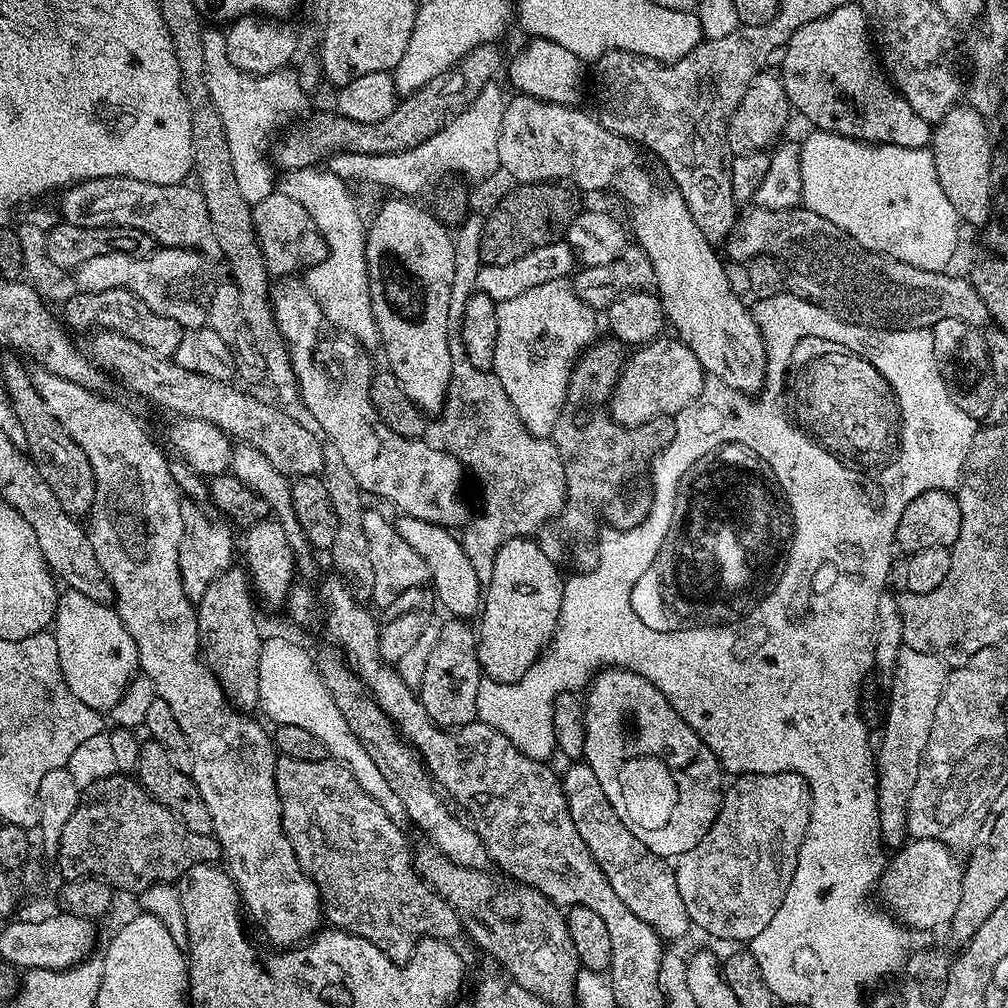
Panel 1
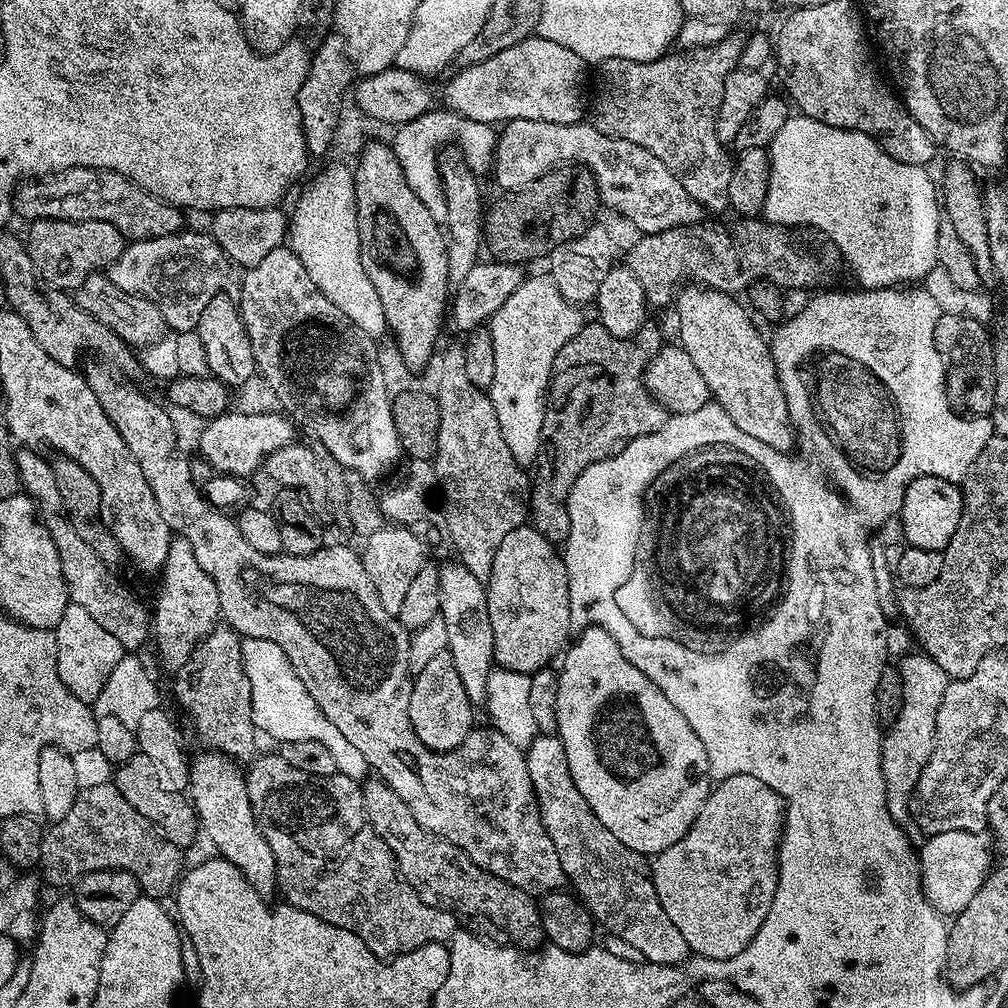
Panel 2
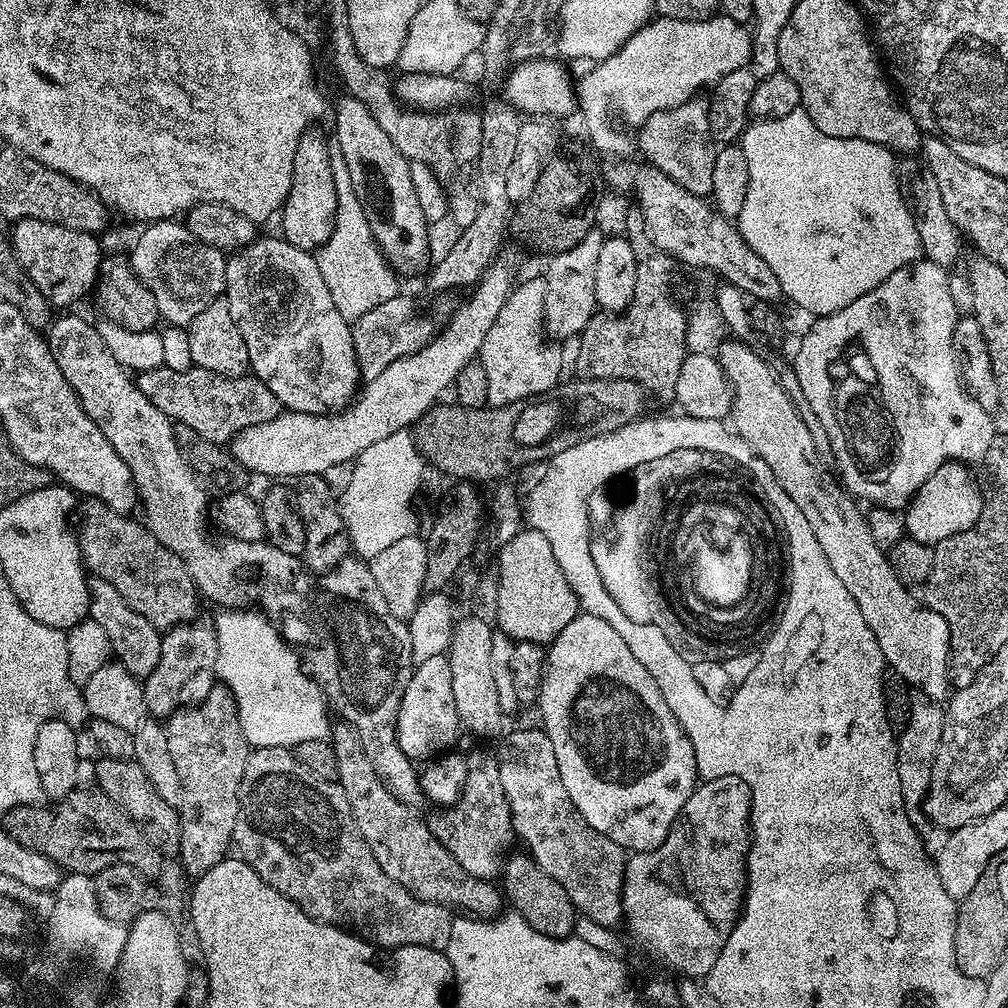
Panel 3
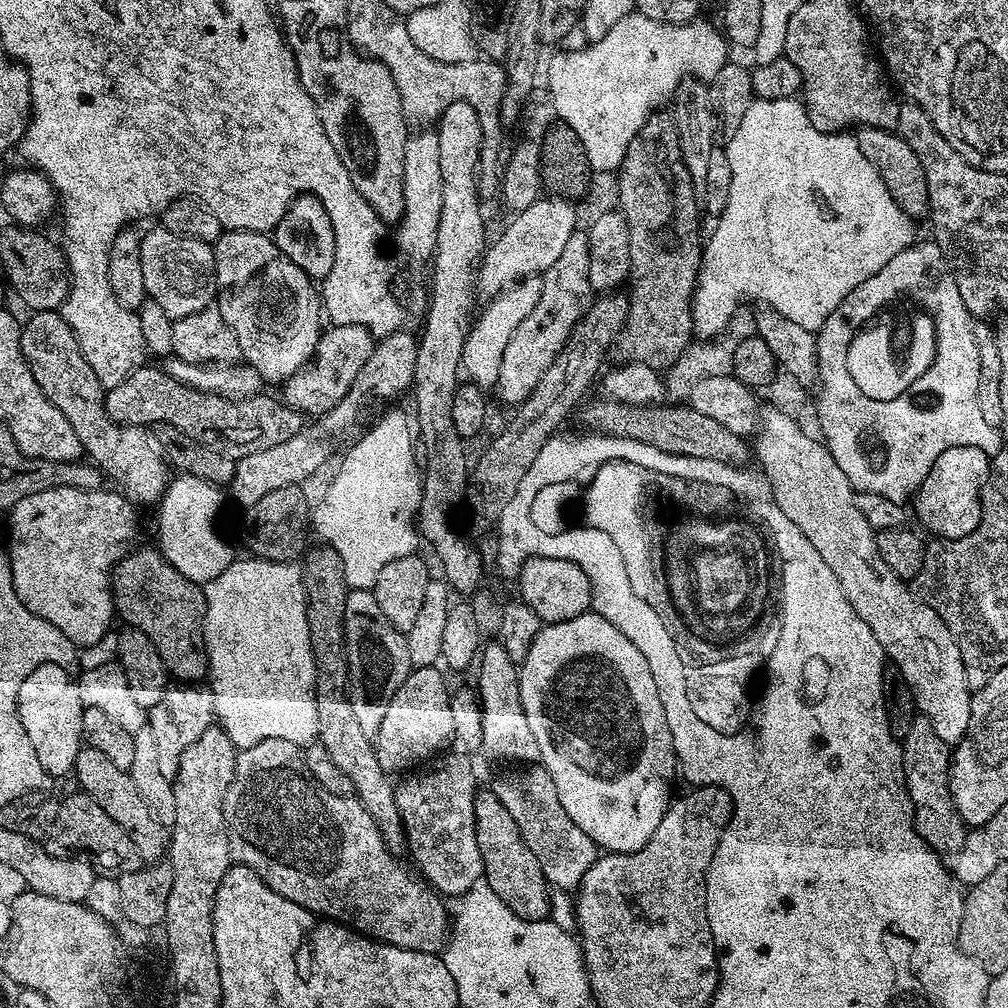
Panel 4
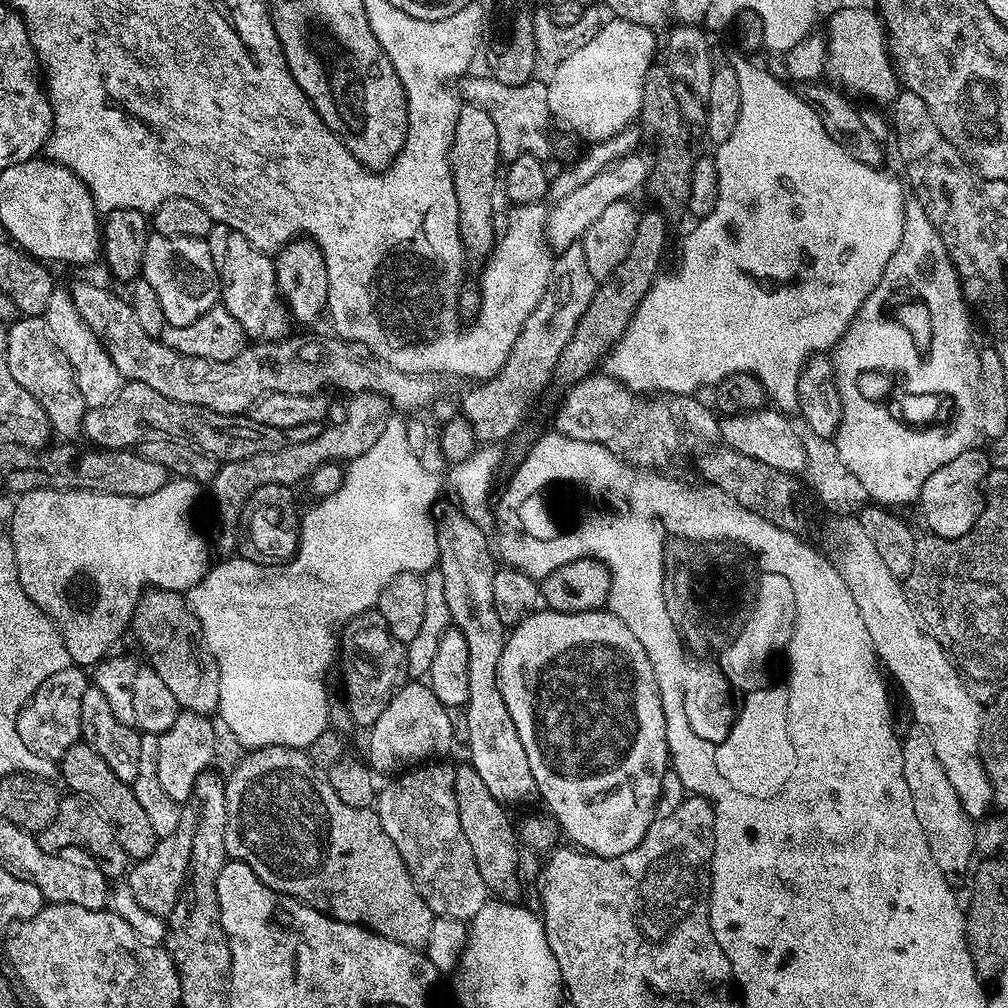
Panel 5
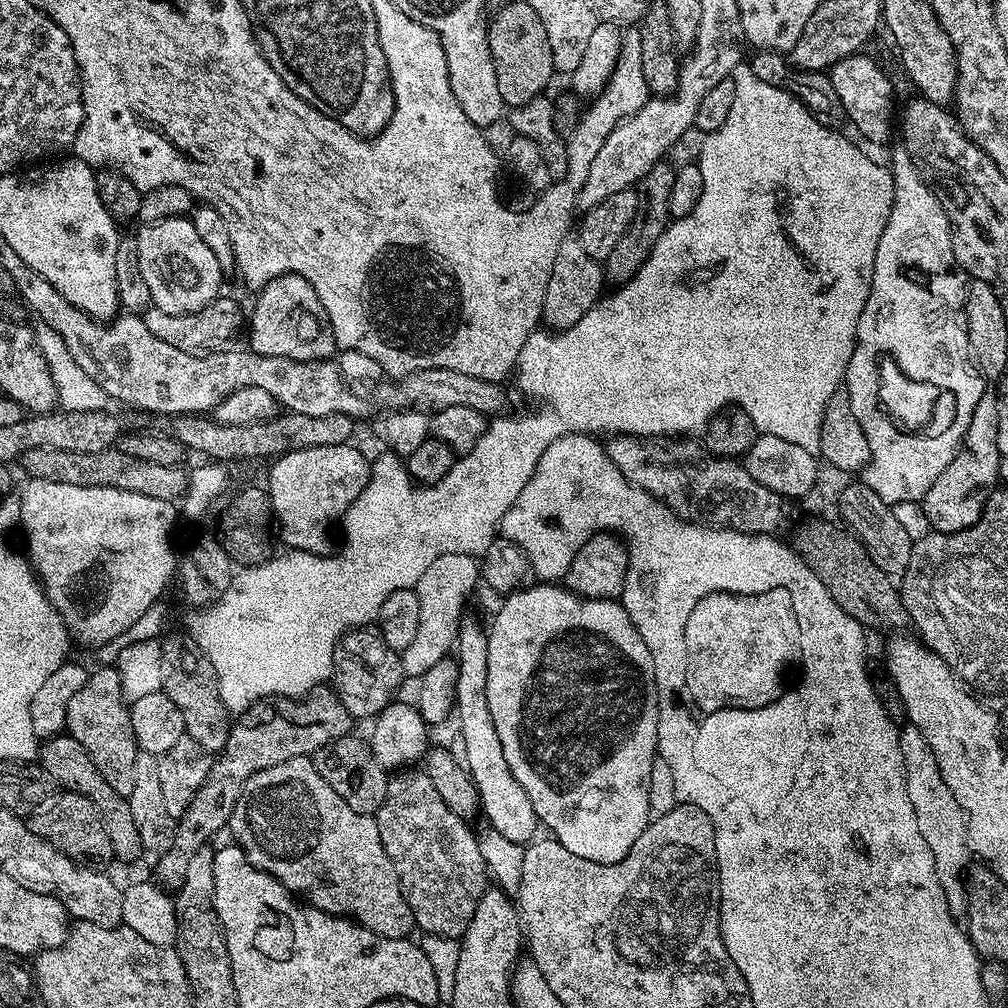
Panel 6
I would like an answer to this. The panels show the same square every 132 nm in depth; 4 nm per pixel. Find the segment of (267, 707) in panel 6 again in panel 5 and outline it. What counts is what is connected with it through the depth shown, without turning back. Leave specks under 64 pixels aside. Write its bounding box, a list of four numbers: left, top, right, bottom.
[126,806,198,918]

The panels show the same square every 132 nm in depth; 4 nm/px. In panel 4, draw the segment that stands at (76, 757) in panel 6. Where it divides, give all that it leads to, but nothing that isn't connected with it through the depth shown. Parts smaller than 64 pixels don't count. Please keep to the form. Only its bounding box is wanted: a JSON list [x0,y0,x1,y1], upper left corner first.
[74,746,169,866]

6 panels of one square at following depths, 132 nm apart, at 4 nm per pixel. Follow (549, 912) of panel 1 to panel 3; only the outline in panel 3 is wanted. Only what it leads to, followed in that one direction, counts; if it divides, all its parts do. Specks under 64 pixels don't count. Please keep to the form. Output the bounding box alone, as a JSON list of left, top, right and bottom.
[330,723,501,920]

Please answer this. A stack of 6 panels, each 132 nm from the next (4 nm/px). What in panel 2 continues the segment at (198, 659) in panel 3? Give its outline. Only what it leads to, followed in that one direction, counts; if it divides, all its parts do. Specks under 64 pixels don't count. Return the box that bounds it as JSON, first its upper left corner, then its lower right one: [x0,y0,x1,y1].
[150,538,221,674]

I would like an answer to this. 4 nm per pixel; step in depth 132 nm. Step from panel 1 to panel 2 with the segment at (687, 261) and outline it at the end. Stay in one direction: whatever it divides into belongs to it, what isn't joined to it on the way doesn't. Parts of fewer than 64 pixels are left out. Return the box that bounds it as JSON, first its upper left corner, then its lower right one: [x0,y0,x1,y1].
[674,287,794,453]

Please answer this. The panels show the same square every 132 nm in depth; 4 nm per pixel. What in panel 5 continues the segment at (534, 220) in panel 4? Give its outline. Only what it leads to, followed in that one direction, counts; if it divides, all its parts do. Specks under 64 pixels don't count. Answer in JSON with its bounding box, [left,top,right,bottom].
[544,150,653,250]

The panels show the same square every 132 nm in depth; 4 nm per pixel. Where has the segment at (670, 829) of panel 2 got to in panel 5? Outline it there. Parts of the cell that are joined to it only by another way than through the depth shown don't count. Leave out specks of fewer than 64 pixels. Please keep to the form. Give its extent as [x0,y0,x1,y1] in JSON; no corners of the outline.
[496,610,670,856]

